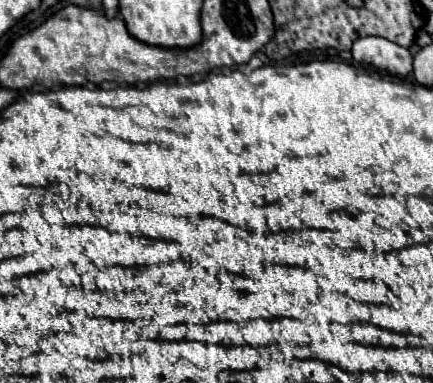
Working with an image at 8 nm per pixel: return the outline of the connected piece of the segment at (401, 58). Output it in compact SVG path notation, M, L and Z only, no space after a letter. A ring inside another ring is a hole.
M380 37L358 39L352 47L352 57L362 65L372 65L396 77L408 77L412 71L410 51Z

